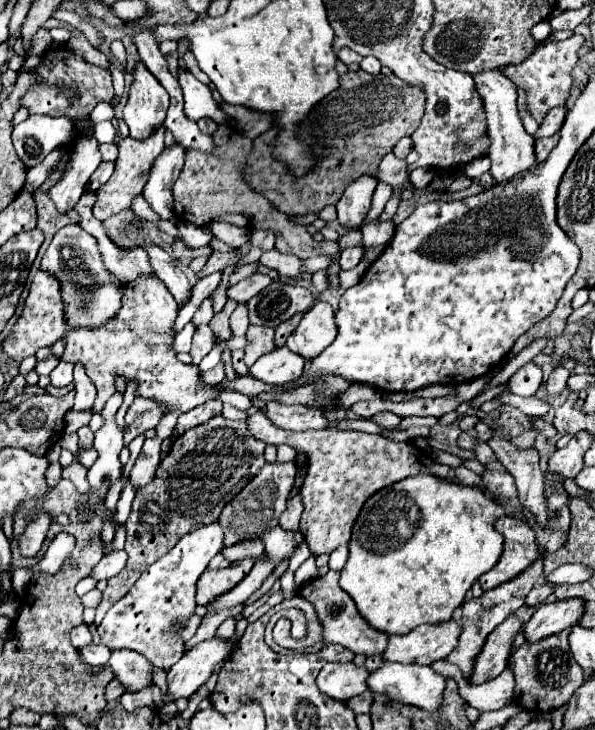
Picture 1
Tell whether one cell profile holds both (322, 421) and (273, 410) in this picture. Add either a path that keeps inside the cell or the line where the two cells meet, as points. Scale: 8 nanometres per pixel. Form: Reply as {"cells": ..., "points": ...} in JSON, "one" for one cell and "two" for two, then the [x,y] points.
{"cells":"one","points":[[281,420]]}

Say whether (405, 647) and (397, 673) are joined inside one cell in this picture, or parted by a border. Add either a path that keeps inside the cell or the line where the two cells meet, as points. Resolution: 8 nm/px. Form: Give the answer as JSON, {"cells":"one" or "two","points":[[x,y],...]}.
{"cells":"two","points":[[384,661],[389,661],[389,663],[418,663],[421,665],[430,665]]}

